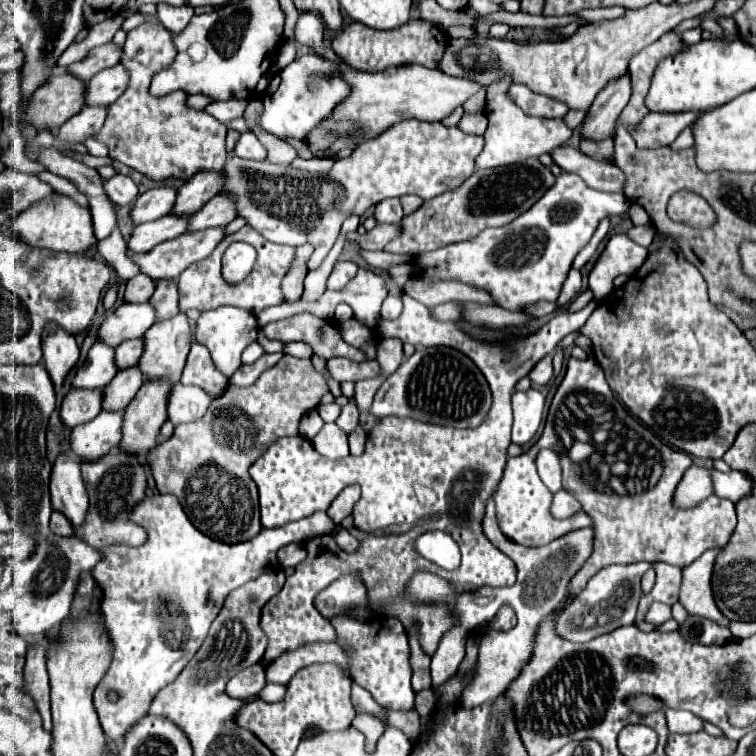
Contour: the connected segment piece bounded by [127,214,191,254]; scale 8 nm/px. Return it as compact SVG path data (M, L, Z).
M167 214L165 218L153 220L153 222L145 222L139 224L135 228L135 232L131 234L129 240L129 250L133 252L149 252L153 246L157 246L159 242L171 240L179 234L185 234L189 228L189 218L191 216L179 216L179 214Z

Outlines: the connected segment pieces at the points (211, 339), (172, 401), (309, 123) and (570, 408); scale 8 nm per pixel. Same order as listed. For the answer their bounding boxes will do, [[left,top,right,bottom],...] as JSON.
[[195,306,259,378],[169,382,213,424],[257,52,351,140],[549,357,735,594]]

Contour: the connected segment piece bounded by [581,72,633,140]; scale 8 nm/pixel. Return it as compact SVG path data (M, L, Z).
M623 74L609 82L595 98L593 106L587 110L587 118L581 128L581 136L589 140L609 138L617 116L631 98L631 74Z

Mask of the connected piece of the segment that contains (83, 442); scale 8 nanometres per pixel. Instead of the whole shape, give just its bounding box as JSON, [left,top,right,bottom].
[71,410,123,458]

